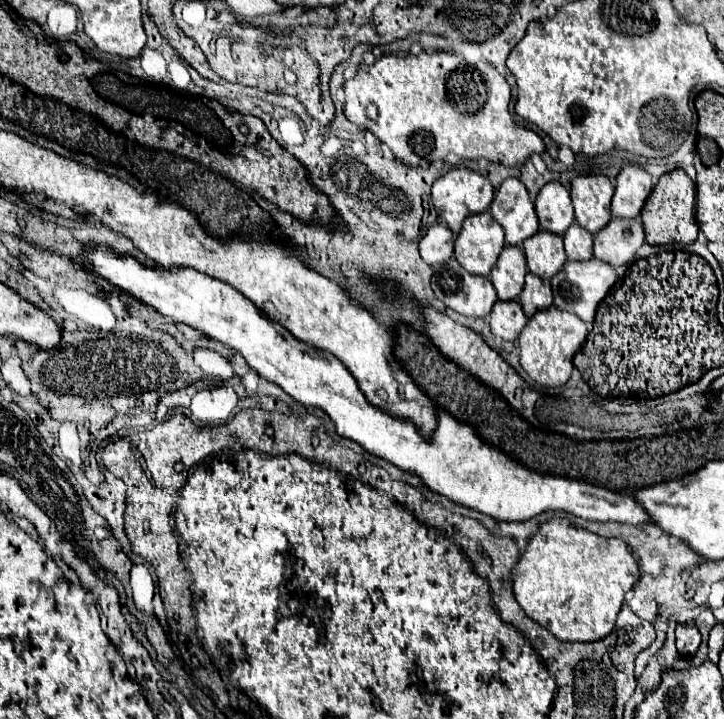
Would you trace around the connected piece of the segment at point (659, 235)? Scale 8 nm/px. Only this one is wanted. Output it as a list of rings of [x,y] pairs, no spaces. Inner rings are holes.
[[[683,169],[665,173],[659,183],[655,185],[649,201],[645,203],[643,211],[643,225],[649,245],[667,245],[667,243],[681,243],[689,245],[699,235],[699,225],[695,221],[695,181],[687,177]]]

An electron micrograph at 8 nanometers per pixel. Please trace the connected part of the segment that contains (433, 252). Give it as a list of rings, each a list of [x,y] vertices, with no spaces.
[[[441,223],[431,225],[427,235],[419,241],[419,253],[431,267],[449,261],[453,257],[453,233]]]

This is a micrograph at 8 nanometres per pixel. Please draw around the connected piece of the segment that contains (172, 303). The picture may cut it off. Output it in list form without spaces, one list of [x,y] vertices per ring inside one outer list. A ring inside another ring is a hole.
[[[95,245],[93,249],[89,249],[87,259],[91,265],[89,271],[95,271],[97,275],[105,277],[109,283],[131,293],[137,301],[153,307],[163,317],[167,317],[175,323],[185,323],[185,325],[205,333],[213,341],[219,341],[219,343],[233,347],[237,353],[241,353],[241,357],[247,361],[247,365],[251,369],[255,369],[263,379],[279,385],[297,403],[301,403],[303,407],[323,409],[329,415],[329,419],[333,421],[333,425],[341,437],[357,441],[371,455],[393,463],[395,467],[399,467],[401,471],[405,471],[413,477],[419,477],[421,483],[429,491],[439,493],[453,503],[459,503],[463,507],[485,513],[485,515],[493,517],[495,521],[525,521],[525,519],[531,519],[531,517],[545,513],[545,511],[567,511],[571,515],[577,515],[577,517],[589,519],[589,521],[619,521],[619,523],[631,523],[631,525],[639,525],[639,523],[649,521],[645,517],[645,513],[641,513],[641,509],[637,509],[637,505],[633,505],[633,501],[629,501],[629,497],[621,497],[621,493],[601,489],[601,487],[589,485],[589,483],[569,481],[565,477],[539,475],[535,471],[525,469],[523,465],[511,461],[507,455],[503,455],[495,447],[485,445],[473,433],[473,429],[469,429],[469,425],[459,423],[457,419],[453,419],[449,413],[445,413],[441,409],[437,409],[437,429],[431,433],[431,437],[423,437],[413,421],[401,419],[401,417],[391,417],[383,409],[377,409],[375,405],[371,405],[367,401],[365,393],[359,389],[351,371],[335,355],[321,351],[321,349],[315,349],[311,345],[305,345],[303,341],[297,341],[283,325],[269,319],[265,313],[261,313],[261,309],[257,309],[249,299],[245,299],[237,289],[233,289],[227,283],[221,283],[219,279],[203,275],[195,269],[147,269],[147,267],[139,265],[133,257],[119,257],[103,245]]]

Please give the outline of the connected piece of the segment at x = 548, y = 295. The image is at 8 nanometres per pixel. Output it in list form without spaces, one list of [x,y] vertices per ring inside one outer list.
[[[529,273],[527,281],[525,281],[525,287],[519,295],[519,303],[521,303],[527,317],[531,317],[533,313],[537,313],[541,309],[551,307],[553,294],[549,281],[543,281],[541,277],[535,277],[533,273]]]

